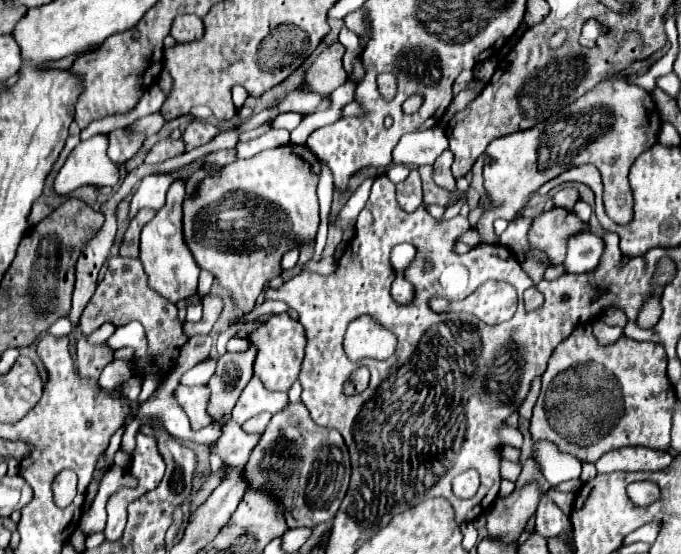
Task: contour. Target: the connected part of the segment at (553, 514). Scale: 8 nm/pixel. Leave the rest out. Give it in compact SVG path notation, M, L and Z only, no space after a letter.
M542 494L536 510L535 532L542 534L544 538L552 538L564 532L566 528L570 528L568 516L560 512L560 508L552 502L548 494Z

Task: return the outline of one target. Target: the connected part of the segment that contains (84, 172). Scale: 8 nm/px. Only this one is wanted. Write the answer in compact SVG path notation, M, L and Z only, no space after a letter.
M94 136L86 142L80 142L68 156L66 164L60 168L54 178L56 194L70 194L80 186L116 186L118 184L118 166L106 154L108 140L106 136Z

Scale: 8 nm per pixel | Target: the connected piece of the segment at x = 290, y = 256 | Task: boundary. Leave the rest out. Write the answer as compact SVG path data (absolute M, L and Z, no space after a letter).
M296 244L292 250L288 250L288 252L284 254L284 258L282 258L282 270L290 270L290 268L296 266L296 262L298 262L298 254L300 254L300 248L302 248L302 244Z

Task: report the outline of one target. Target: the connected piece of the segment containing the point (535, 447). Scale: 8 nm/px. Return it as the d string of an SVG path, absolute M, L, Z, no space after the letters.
M536 440L532 444L532 458L536 460L544 478L550 484L560 484L560 482L580 476L582 462L568 452L560 452L560 448L552 442Z

